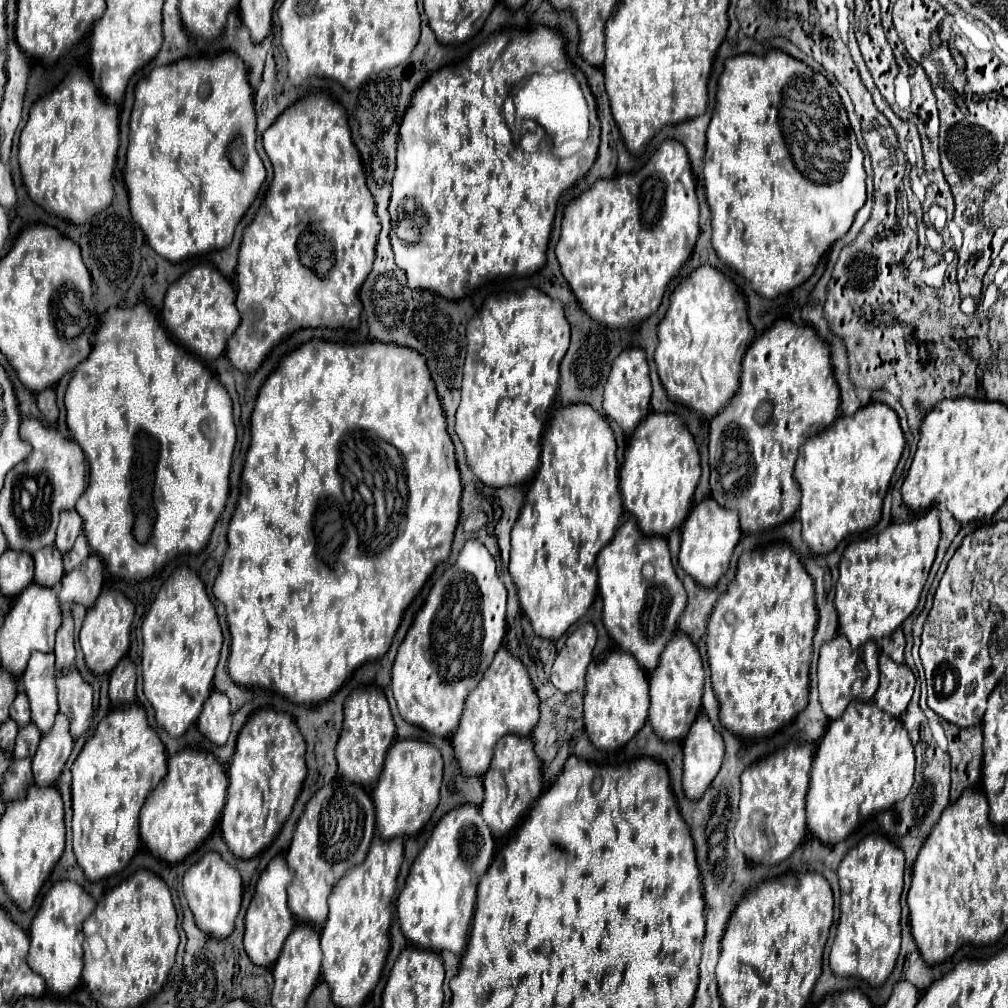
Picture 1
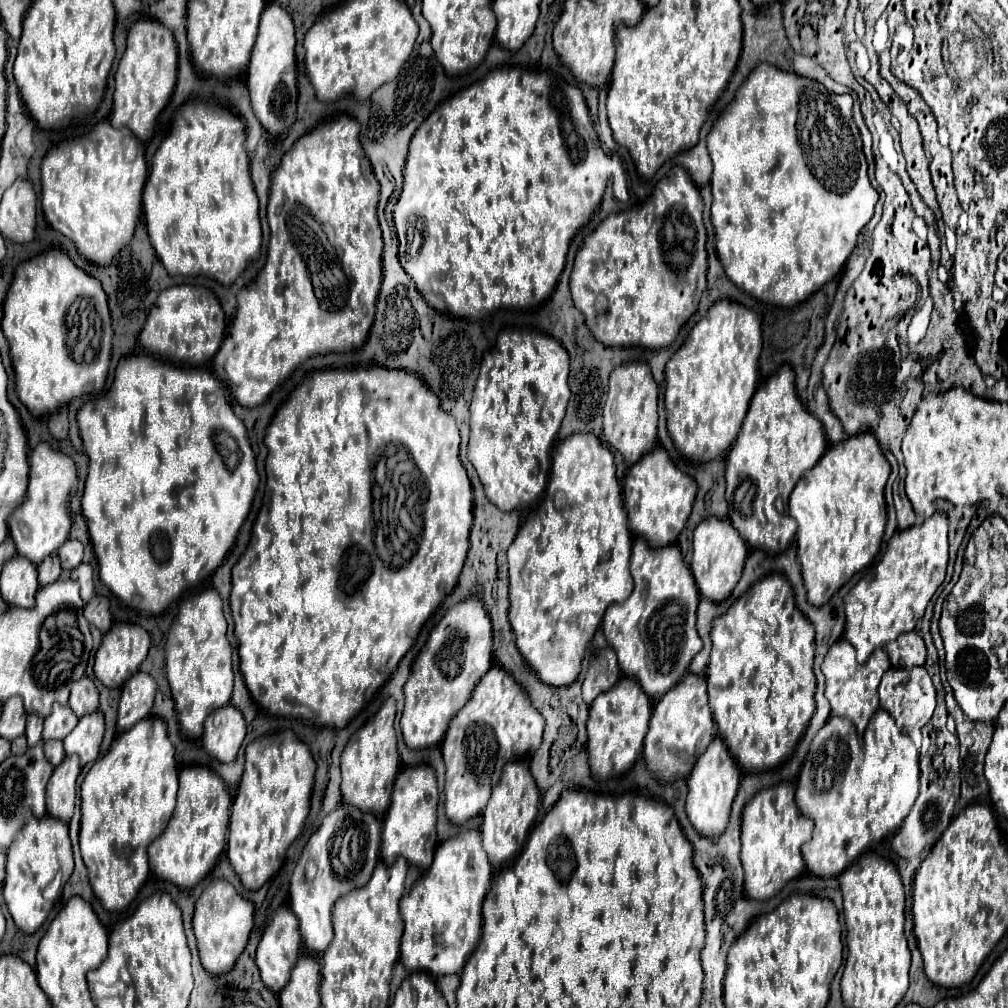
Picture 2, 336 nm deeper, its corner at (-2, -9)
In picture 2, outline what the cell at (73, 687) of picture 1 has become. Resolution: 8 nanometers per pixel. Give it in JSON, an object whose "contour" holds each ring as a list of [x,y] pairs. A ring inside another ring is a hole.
{"contour":[[[96,710],[78,720],[78,726],[64,738],[64,750],[68,756],[78,754],[84,766],[96,760],[102,736],[104,736],[104,714],[102,710]]]}

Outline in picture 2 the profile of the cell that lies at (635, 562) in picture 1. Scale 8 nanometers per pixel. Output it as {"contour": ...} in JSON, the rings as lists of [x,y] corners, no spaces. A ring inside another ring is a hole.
{"contour":[[[636,538],[630,572],[634,578],[634,592],[628,600],[612,604],[606,610],[602,632],[614,648],[622,672],[626,676],[636,676],[648,696],[660,698],[678,684],[688,672],[690,660],[702,648],[696,632],[696,606],[700,594],[676,544],[652,548],[646,540]]]}

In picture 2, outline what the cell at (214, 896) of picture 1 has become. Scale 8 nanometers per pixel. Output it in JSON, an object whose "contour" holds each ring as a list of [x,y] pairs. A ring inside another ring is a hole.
{"contour":[[[216,878],[200,894],[196,902],[192,926],[194,926],[202,966],[210,974],[226,974],[234,966],[236,958],[242,954],[248,942],[248,936],[254,926],[254,904],[242,898],[228,880]]]}

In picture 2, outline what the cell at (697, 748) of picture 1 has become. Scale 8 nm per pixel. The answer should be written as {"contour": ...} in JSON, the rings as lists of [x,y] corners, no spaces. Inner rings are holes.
{"contour":[[[716,736],[706,748],[706,752],[698,758],[698,762],[692,768],[692,774],[688,776],[686,814],[696,832],[700,832],[706,838],[718,838],[724,832],[738,784],[740,784],[740,770],[734,758],[730,756],[726,744],[722,742],[722,738]]]}

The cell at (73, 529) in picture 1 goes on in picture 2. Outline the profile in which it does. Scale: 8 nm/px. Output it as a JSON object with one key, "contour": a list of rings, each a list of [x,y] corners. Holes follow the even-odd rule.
{"contour":[[[66,540],[60,548],[58,548],[58,556],[62,560],[62,568],[64,574],[68,574],[72,568],[76,568],[82,562],[84,556],[84,548],[80,540]]]}

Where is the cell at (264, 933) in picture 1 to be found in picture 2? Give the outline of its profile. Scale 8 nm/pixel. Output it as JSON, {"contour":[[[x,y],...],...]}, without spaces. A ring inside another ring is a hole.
{"contour":[[[278,906],[270,924],[266,926],[262,940],[258,944],[258,950],[256,950],[256,964],[258,964],[262,982],[272,992],[280,992],[286,986],[286,982],[290,980],[290,972],[292,972],[292,968],[298,960],[298,954],[300,954],[300,942],[302,942],[302,938],[298,932],[298,918],[290,912],[288,906]]]}

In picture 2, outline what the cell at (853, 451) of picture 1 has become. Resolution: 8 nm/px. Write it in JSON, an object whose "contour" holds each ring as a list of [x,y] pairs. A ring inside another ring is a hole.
{"contour":[[[870,432],[854,434],[826,450],[790,494],[790,514],[798,522],[796,546],[808,600],[822,606],[876,556],[886,526],[884,488],[890,464]]]}

